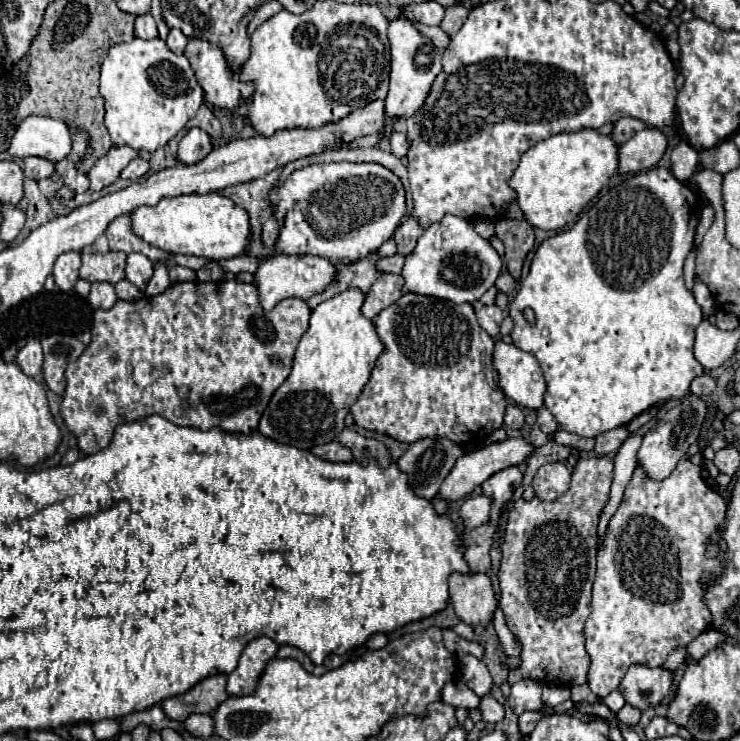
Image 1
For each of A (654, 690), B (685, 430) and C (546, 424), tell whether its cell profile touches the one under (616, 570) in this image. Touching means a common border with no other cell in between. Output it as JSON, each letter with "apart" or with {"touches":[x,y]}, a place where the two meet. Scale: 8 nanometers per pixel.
{"A":{"touches":[638,663]},"B":{"touches":[663,477]},"C":"apart"}

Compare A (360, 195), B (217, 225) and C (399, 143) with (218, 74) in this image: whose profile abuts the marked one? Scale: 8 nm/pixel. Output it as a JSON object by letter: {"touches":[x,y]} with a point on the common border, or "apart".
{"A":"apart","B":"apart","C":"apart"}

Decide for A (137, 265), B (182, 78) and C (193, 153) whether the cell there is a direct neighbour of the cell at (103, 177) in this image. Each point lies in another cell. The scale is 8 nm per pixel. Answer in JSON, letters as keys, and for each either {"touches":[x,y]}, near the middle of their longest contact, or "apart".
{"A":"apart","B":{"touches":[126,145]},"C":"apart"}

